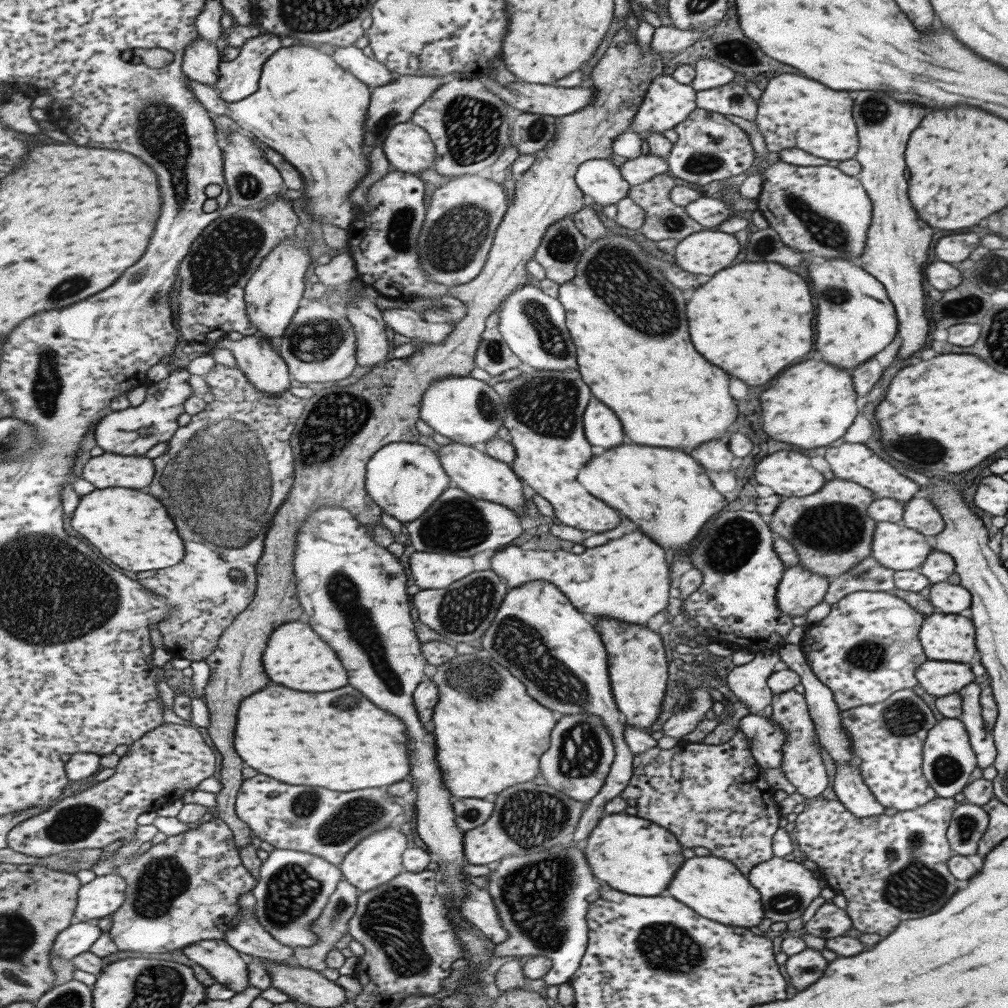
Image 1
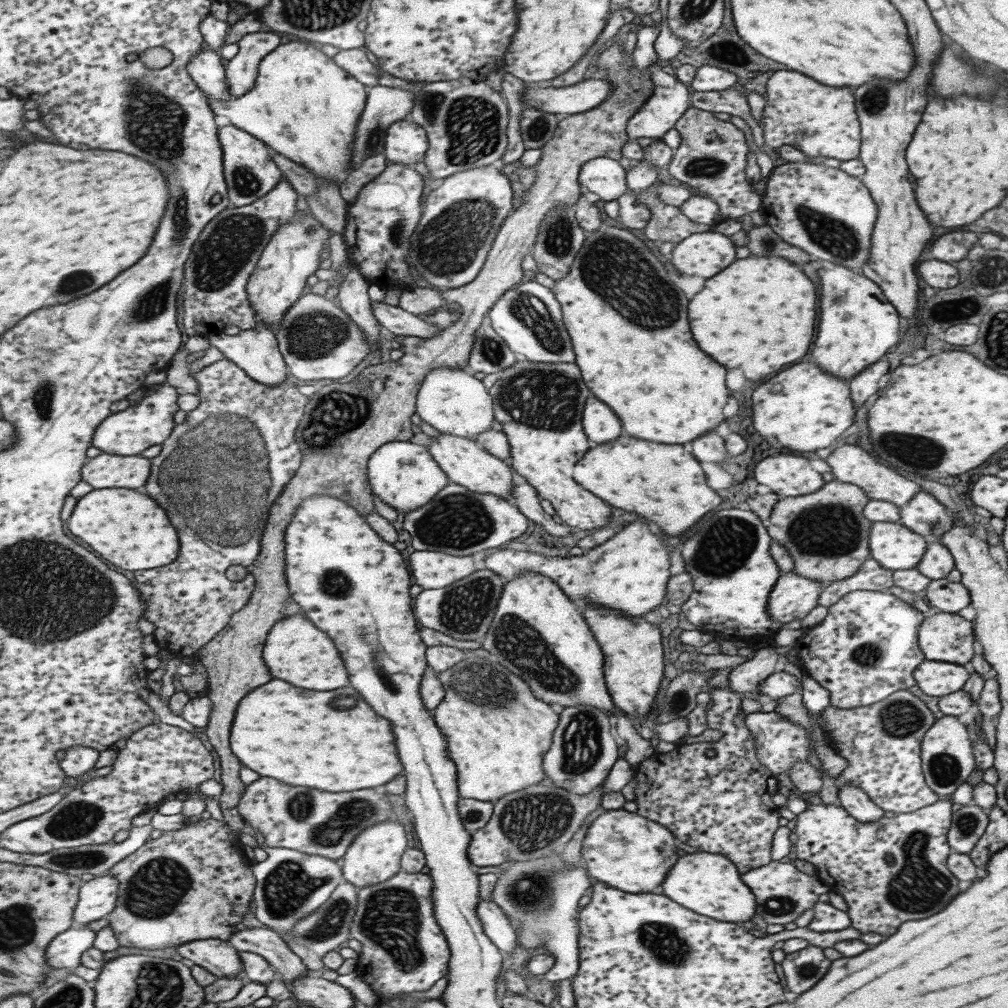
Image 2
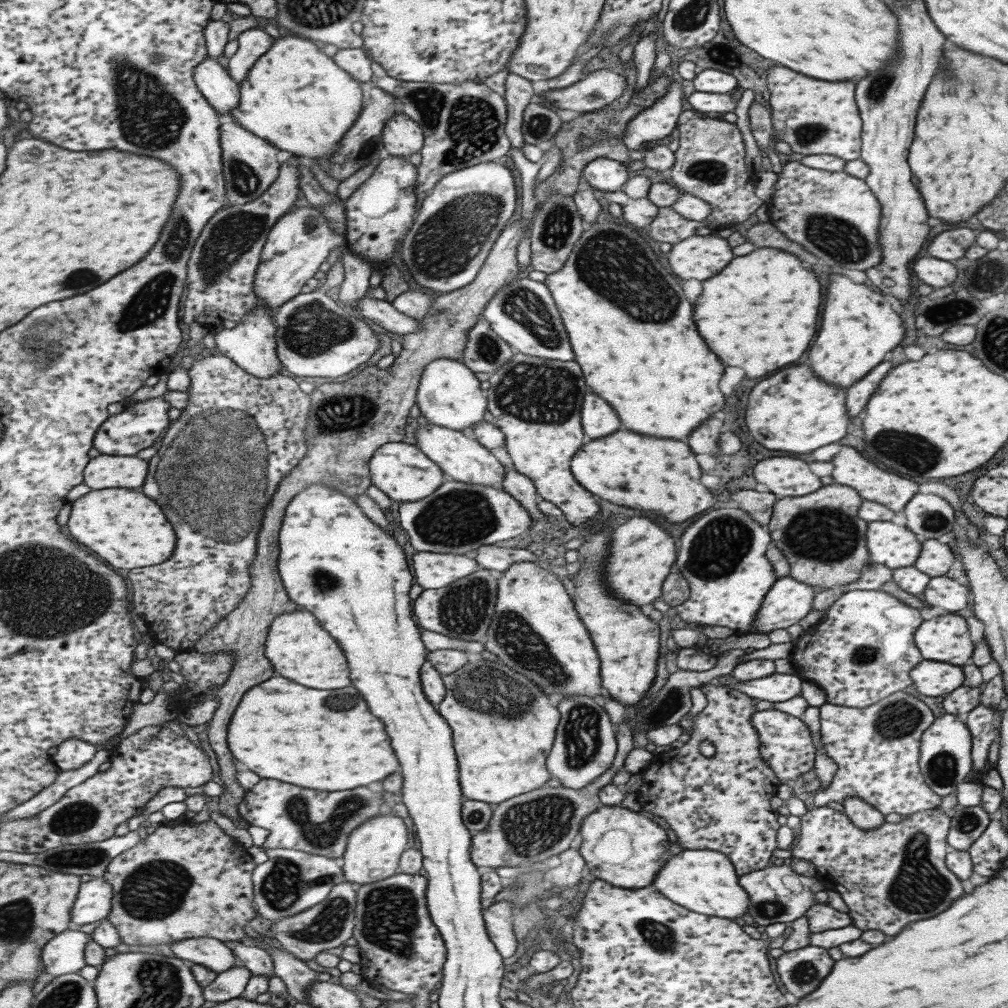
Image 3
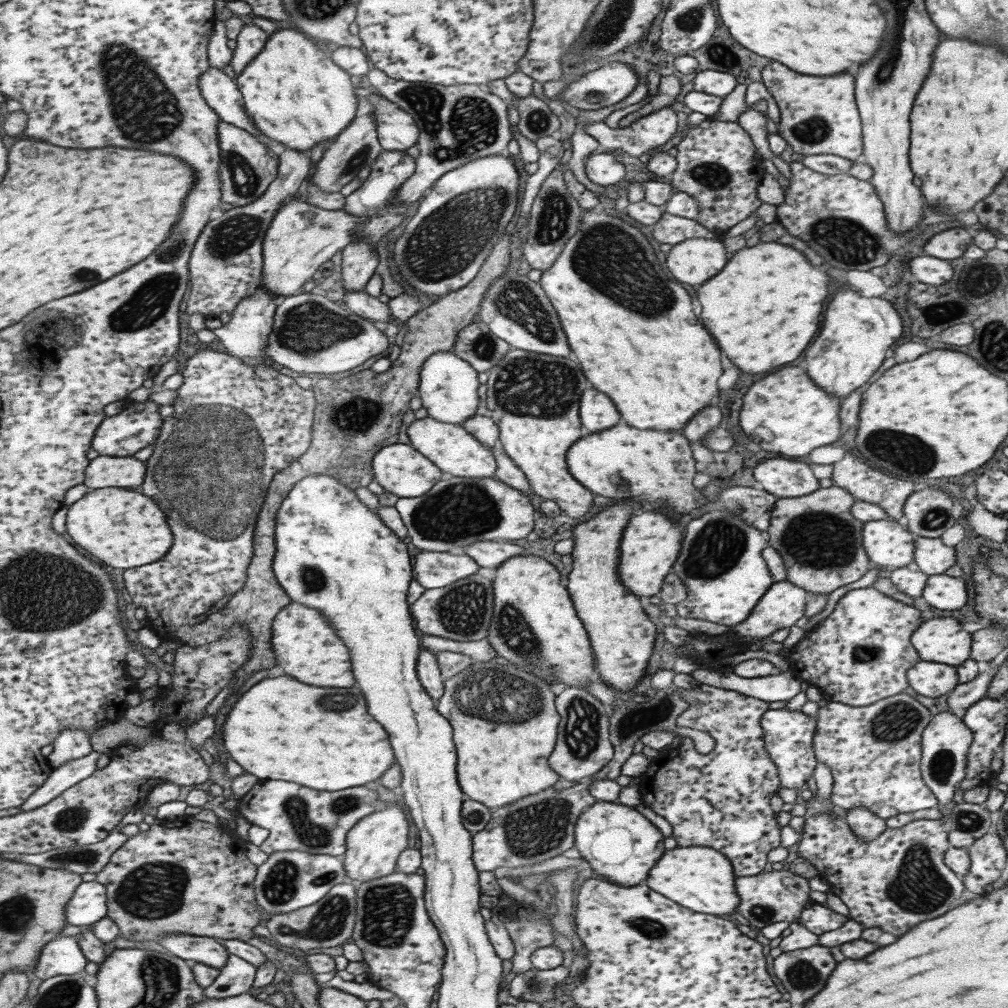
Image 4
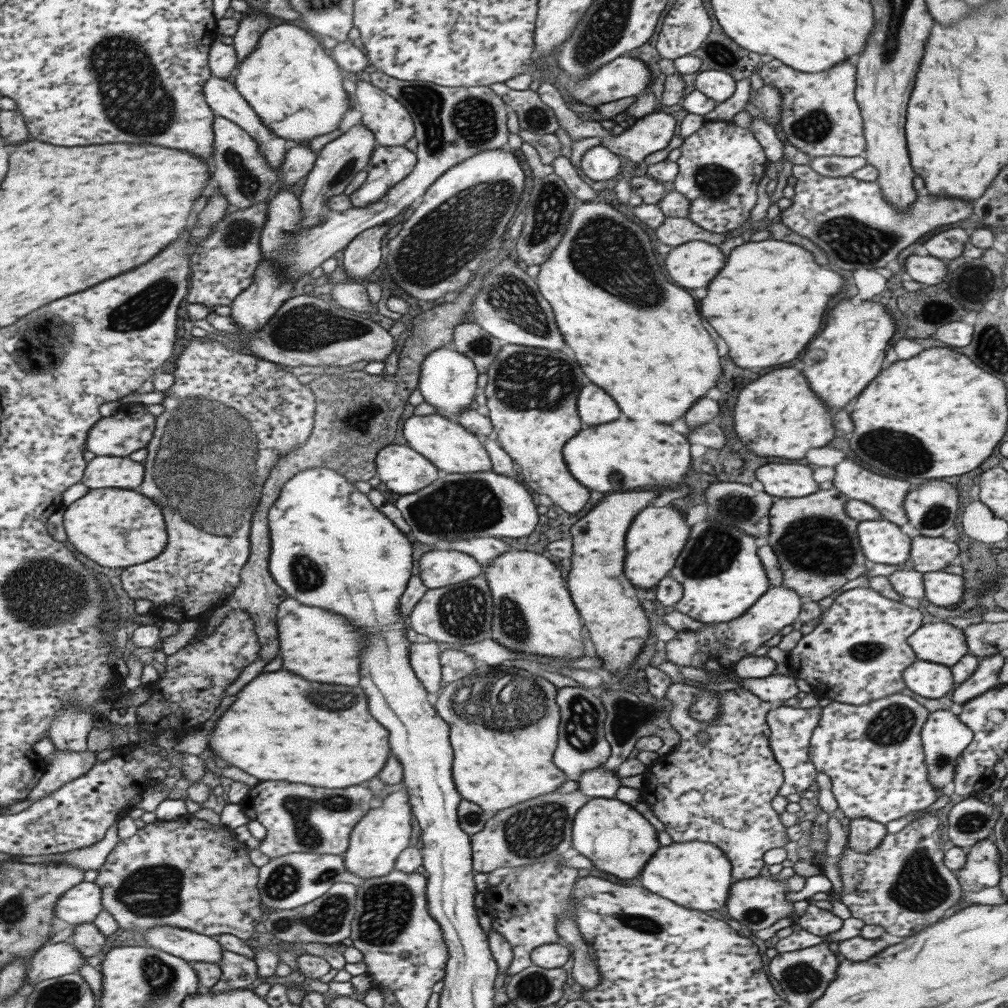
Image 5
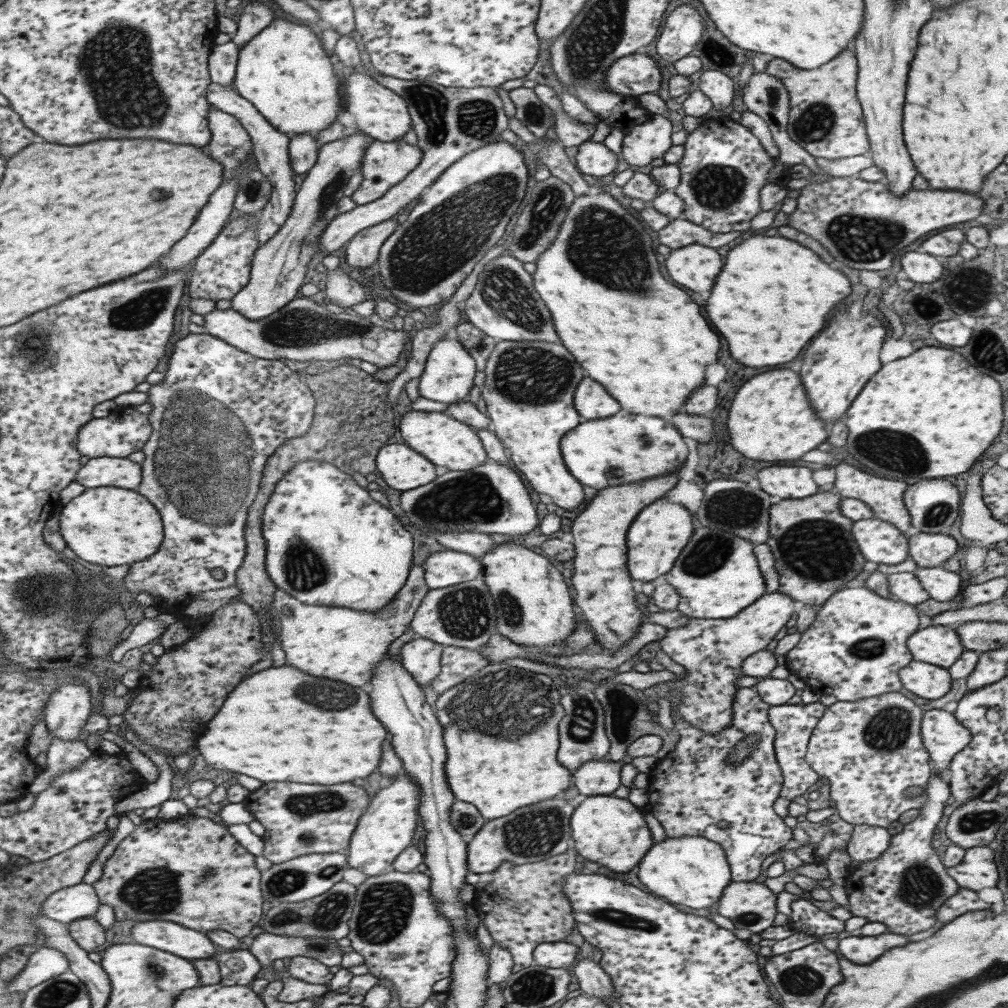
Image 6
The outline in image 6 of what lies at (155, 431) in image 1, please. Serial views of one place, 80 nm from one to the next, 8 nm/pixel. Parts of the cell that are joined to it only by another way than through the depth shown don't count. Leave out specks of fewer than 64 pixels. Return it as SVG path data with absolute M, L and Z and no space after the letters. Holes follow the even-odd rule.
M134 405L118 406L109 416L105 418L95 416L93 420L89 421L80 430L76 445L80 453L90 459L105 456L123 458L131 456L133 452L143 450L153 431L149 414L137 412Z

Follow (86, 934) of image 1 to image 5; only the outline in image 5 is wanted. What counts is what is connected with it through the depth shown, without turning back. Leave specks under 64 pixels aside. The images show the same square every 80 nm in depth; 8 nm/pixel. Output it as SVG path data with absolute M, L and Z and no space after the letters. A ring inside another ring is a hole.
M71 941L49 943L31 956L27 982L38 985L51 978L80 973L85 959Z

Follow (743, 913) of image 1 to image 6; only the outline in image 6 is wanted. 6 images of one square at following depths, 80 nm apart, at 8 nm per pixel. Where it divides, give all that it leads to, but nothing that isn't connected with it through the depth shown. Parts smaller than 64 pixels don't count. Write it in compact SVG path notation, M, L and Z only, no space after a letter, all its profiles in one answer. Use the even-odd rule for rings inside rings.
M696 836L665 837L649 850L641 870L637 870L637 878L653 894L671 904L713 910L722 890L730 883L730 868L717 843Z

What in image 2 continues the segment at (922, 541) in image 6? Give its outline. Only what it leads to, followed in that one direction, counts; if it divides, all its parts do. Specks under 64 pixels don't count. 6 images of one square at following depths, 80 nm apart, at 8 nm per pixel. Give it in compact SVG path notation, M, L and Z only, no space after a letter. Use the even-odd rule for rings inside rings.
M938 541L925 547L920 561L914 567L929 580L937 580L945 578L953 570L953 565L951 553Z

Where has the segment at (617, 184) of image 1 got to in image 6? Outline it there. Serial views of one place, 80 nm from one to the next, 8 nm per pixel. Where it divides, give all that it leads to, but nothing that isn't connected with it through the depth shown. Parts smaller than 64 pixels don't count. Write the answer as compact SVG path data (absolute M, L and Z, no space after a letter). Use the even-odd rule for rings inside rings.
M593 141L580 144L573 150L573 157L579 171L591 176L605 176L617 164L614 153L611 154L603 144Z

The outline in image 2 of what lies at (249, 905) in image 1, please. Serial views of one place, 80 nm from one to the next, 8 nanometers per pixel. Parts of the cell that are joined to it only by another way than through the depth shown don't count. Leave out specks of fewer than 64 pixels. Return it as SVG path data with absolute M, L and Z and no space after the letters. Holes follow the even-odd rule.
M247 928L234 934L229 942L240 952L261 953L283 982L293 982L309 974L303 959L289 948L279 932L271 928Z

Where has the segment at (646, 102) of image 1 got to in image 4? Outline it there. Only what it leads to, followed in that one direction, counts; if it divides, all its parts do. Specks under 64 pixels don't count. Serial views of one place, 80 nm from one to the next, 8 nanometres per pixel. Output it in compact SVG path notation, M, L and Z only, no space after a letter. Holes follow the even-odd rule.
M671 105L638 118L627 128L609 128L602 120L587 124L585 129L603 152L620 150L625 155L638 157L663 146L673 136L677 128L677 116Z

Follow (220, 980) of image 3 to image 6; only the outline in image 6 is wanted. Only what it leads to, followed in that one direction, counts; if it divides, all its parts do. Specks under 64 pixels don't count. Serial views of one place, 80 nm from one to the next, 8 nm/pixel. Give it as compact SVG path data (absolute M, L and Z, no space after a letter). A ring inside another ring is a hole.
M237 949L220 953L218 961L225 986L249 985L261 972L261 963L249 949Z

